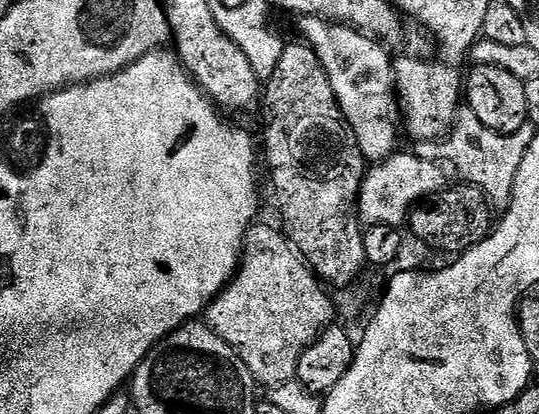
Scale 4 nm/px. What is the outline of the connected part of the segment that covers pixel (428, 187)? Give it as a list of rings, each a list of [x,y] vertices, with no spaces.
[[[396,150],[387,157],[372,163],[366,169],[363,184],[359,187],[359,218],[364,225],[384,224],[402,229],[408,223],[411,209],[448,187],[447,172],[438,160],[428,160],[422,154]]]

